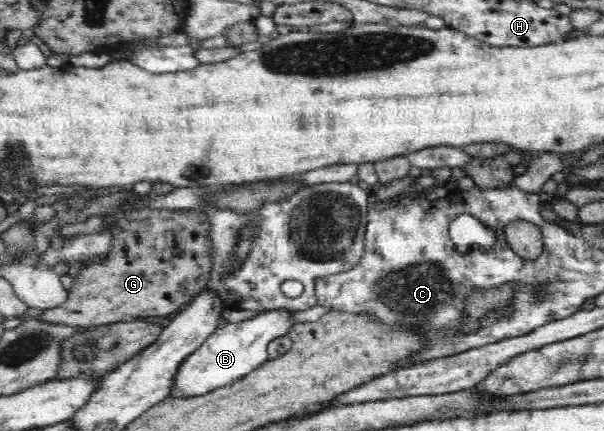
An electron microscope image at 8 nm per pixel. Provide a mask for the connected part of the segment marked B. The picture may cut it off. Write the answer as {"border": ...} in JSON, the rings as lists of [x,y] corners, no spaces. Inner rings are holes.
{"border":[[[276,309],[259,313],[245,322],[222,325],[203,342],[201,347],[191,352],[181,362],[167,397],[185,398],[204,395],[216,388],[233,384],[253,370],[259,369],[259,366],[269,360],[267,346],[275,341],[275,338],[288,336],[297,326],[293,321],[295,313],[296,311],[288,309]]]}

